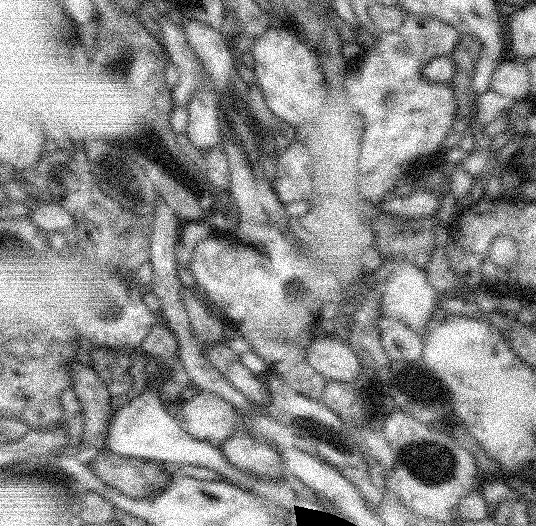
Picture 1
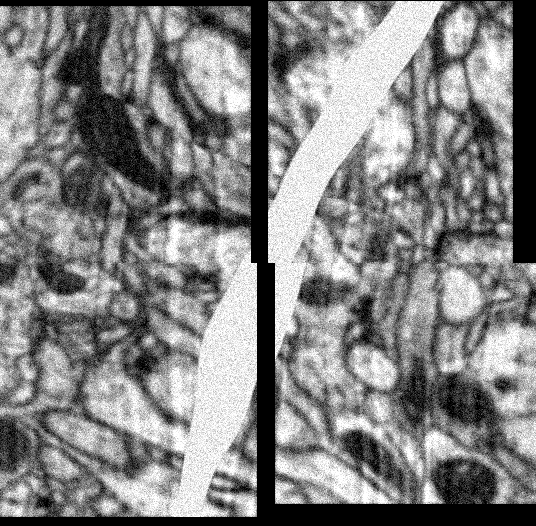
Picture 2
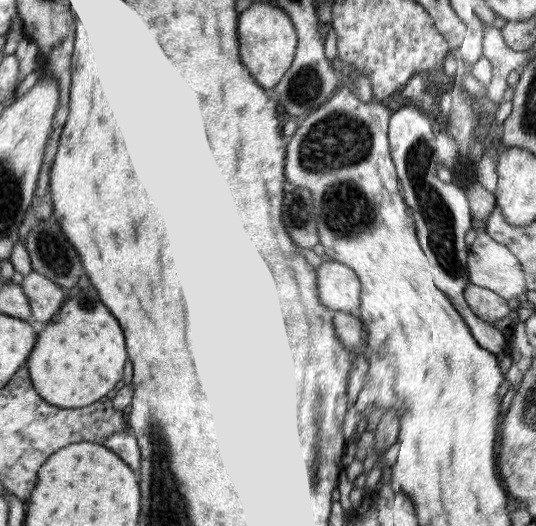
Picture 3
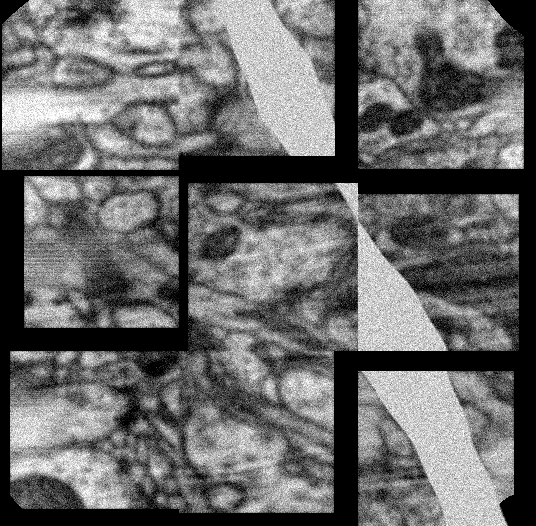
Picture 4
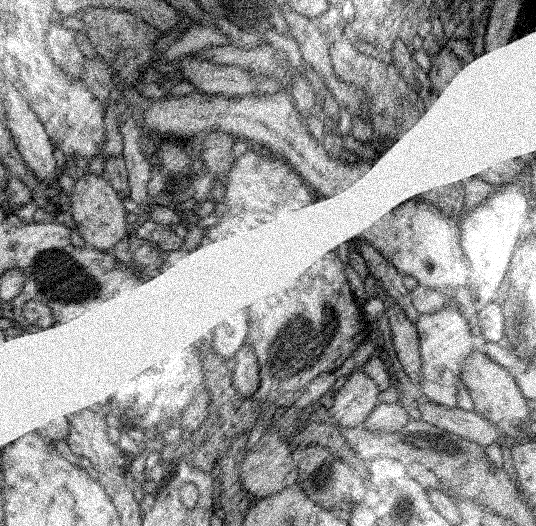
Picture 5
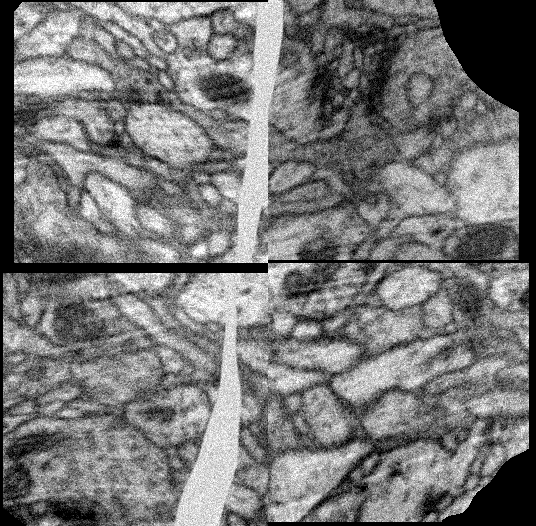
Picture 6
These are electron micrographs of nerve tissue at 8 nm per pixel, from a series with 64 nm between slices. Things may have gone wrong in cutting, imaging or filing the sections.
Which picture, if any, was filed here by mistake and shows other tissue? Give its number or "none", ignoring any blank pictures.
3

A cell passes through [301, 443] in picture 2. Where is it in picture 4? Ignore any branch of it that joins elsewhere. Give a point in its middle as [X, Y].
[149, 125]

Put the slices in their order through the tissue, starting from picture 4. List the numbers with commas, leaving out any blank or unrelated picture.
4, 2, 1, 6, 5

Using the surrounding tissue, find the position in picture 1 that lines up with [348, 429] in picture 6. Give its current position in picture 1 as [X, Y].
[214, 437]

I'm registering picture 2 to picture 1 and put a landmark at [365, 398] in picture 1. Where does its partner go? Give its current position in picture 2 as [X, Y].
[405, 410]

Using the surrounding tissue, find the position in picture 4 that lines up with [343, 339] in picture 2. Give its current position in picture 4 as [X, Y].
[168, 209]

